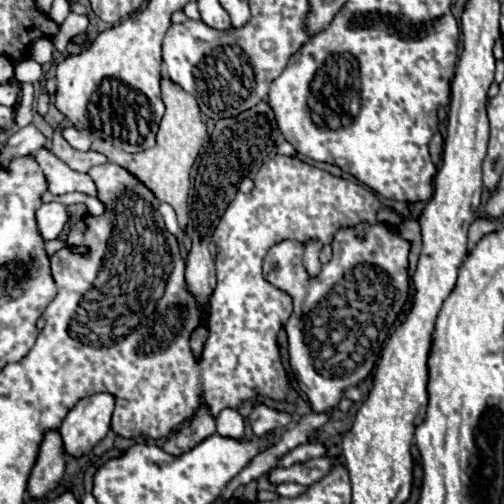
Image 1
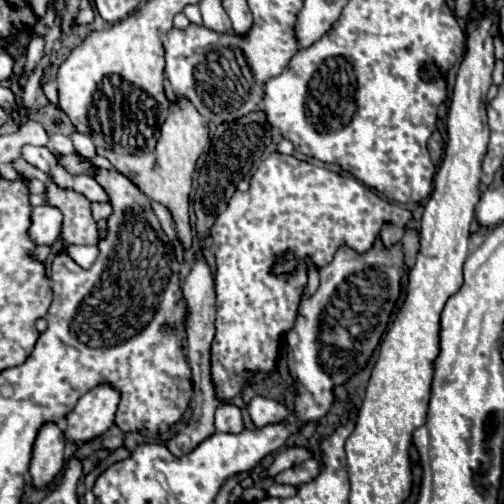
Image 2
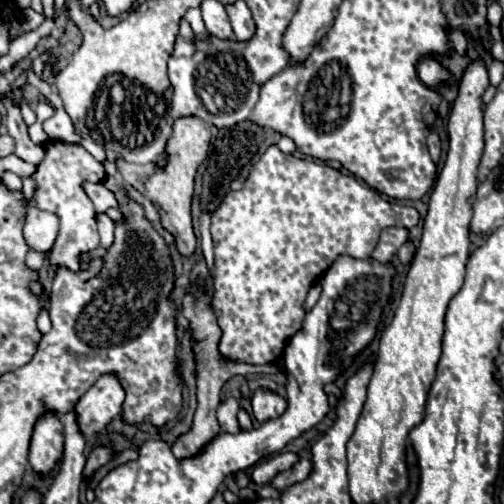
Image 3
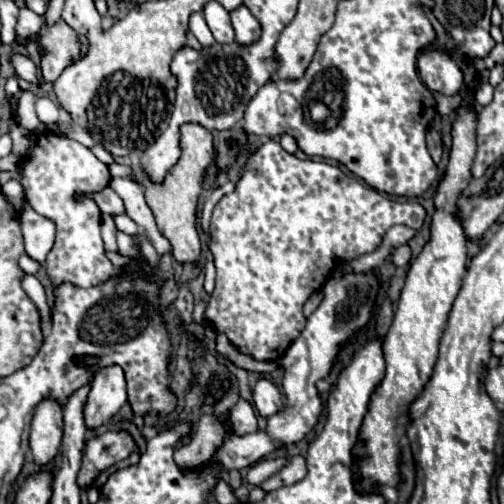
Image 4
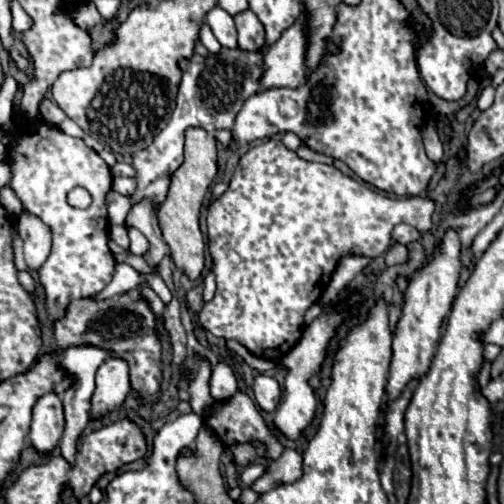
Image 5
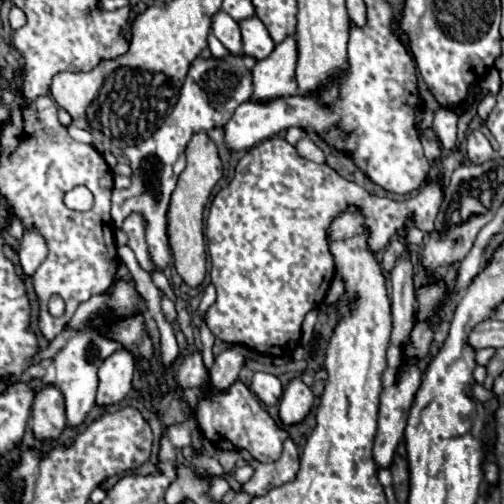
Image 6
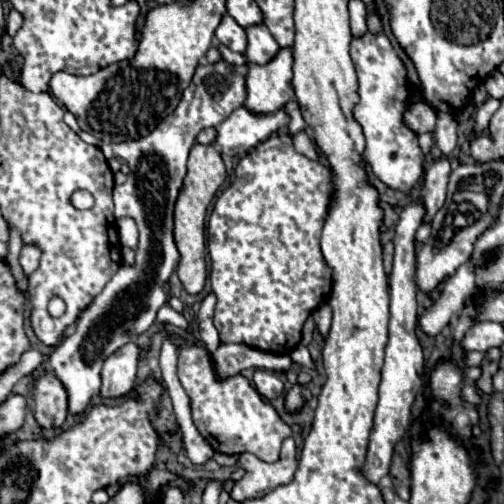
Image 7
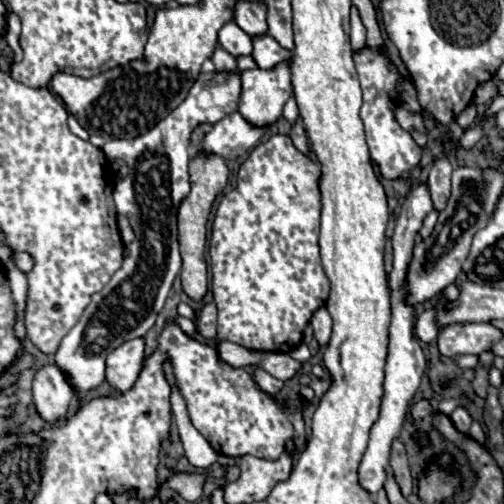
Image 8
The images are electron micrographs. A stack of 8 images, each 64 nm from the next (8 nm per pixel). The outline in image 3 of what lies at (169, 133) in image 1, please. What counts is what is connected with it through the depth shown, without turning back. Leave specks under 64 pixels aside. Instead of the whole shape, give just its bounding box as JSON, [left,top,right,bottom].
[116,116,210,256]

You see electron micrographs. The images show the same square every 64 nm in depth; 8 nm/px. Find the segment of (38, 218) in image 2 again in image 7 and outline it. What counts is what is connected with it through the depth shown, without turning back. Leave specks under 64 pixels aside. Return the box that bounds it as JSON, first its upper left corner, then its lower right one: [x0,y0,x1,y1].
[20,244,42,276]

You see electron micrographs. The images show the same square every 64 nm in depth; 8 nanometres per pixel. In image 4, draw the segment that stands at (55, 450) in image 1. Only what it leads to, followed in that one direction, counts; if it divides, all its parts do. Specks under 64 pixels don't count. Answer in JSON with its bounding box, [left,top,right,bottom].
[30,400,62,466]

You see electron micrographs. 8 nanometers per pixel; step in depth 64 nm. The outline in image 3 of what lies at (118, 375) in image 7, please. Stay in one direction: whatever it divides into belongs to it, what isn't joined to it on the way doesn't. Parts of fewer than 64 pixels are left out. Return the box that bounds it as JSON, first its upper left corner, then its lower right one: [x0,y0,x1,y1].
[76,376,124,436]

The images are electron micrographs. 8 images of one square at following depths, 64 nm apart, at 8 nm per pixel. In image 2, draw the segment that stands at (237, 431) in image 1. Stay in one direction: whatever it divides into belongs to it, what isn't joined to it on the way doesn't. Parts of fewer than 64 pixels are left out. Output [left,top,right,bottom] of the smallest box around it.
[216,404,244,434]

